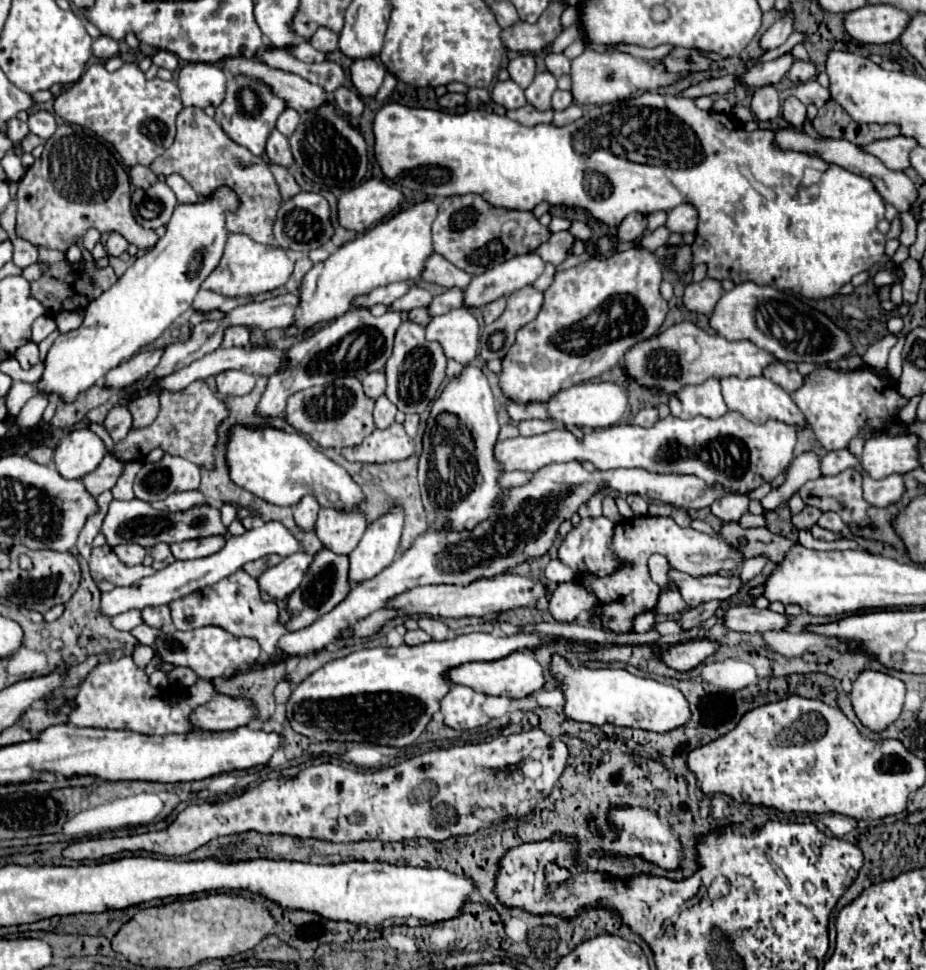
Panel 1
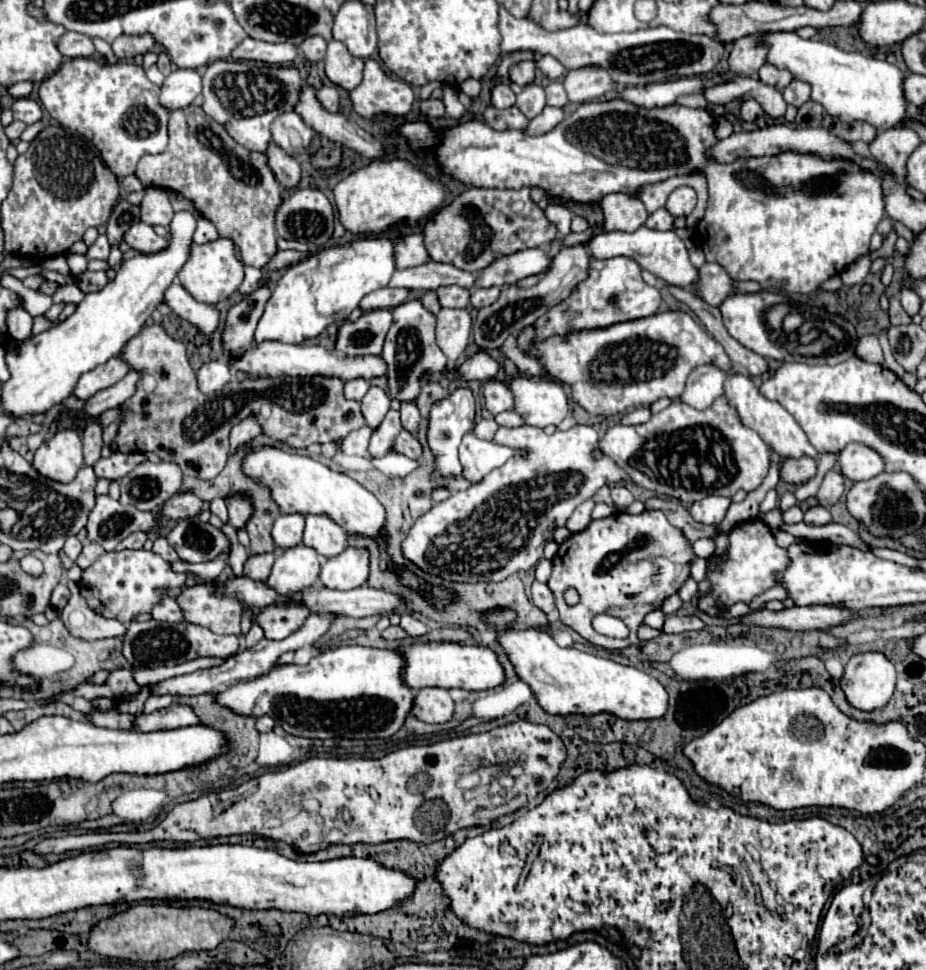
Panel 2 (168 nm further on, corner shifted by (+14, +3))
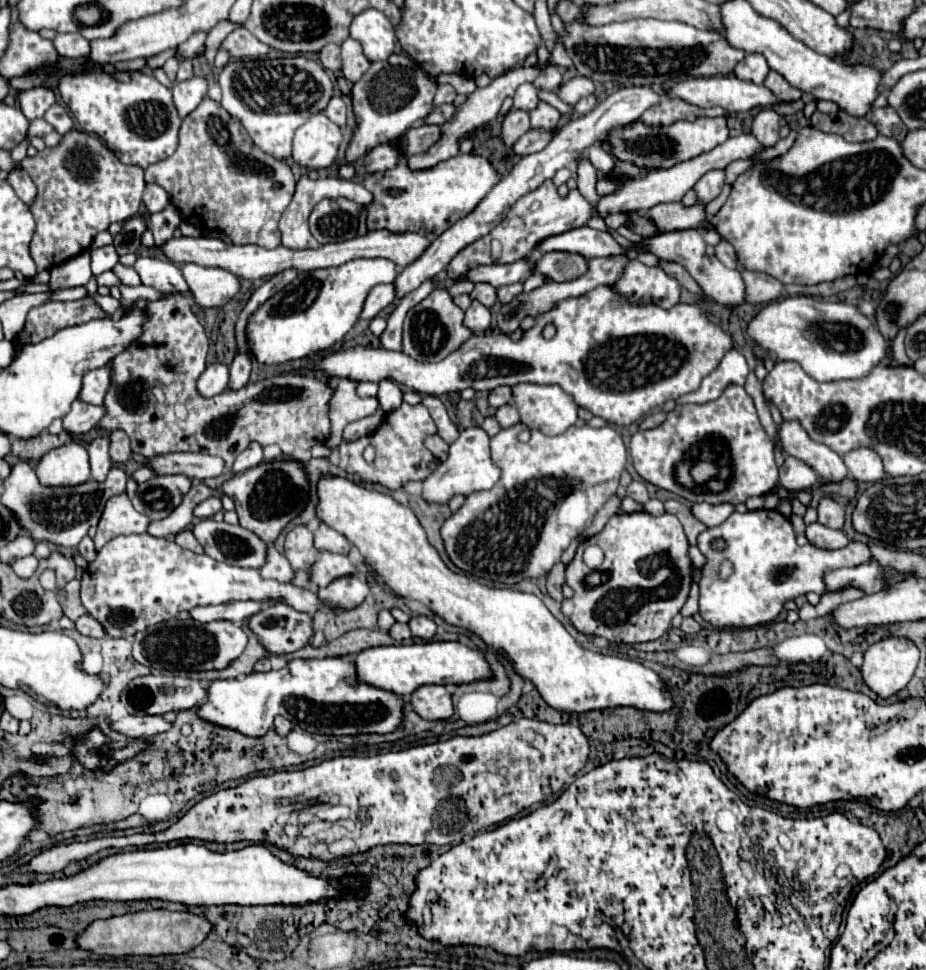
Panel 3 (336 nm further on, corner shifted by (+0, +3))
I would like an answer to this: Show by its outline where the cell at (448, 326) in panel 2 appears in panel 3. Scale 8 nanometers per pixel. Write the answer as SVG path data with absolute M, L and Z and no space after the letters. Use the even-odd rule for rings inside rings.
M472 301L472 305L466 309L464 313L464 325L476 335L476 333L482 333L490 327L490 311L478 303L478 301Z

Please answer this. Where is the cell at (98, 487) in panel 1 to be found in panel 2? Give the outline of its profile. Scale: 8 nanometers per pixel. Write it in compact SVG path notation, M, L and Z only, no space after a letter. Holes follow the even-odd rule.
M114 453L108 459L100 459L94 465L94 471L98 477L106 479L122 479L126 473L130 473L136 465L148 461L144 453Z

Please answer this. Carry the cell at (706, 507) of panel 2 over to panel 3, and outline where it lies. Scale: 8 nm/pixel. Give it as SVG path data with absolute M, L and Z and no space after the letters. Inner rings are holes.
M696 503L696 505L692 505L692 513L706 527L716 527L716 525L724 523L734 513L734 505L732 503L718 503L718 505Z

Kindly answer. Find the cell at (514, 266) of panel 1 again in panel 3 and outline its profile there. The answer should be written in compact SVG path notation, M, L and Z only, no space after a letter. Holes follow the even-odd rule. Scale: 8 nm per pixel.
M552 251L552 253L544 253L534 263L536 263L536 273L552 281L572 281L586 273L586 259L576 253Z

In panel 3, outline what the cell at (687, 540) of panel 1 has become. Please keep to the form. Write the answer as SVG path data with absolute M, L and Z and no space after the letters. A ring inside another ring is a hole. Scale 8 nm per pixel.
M646 511L614 515L600 533L588 539L588 543L598 545L604 551L604 563L598 569L590 569L582 561L586 541L580 543L576 557L566 567L566 583L574 589L574 595L562 601L562 613L572 621L572 625L580 633L598 635L612 643L634 645L662 637L664 631L670 627L672 617L680 613L684 601L688 599L692 583L692 561L688 557L690 545L678 517L672 513L654 517Z

